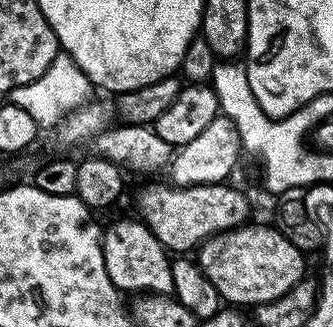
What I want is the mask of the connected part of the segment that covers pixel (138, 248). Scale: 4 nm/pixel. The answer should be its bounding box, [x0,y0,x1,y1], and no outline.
[101,219,172,294]

